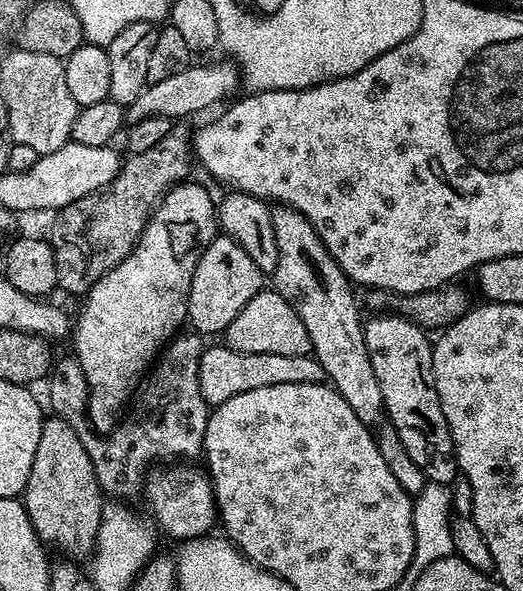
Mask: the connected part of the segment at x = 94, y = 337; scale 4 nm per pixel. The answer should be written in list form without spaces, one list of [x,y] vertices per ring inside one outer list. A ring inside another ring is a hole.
[[[177,183],[166,192],[148,218],[145,230],[135,243],[133,251],[116,268],[109,270],[109,274],[100,278],[82,297],[83,309],[79,312],[79,321],[76,324],[74,321],[73,324],[73,356],[78,360],[87,383],[86,417],[91,427],[99,434],[110,434],[118,425],[145,373],[156,363],[157,357],[187,320],[189,290],[193,274],[197,270],[197,262],[217,235],[216,201],[211,201],[210,194],[201,185],[191,183]]]

